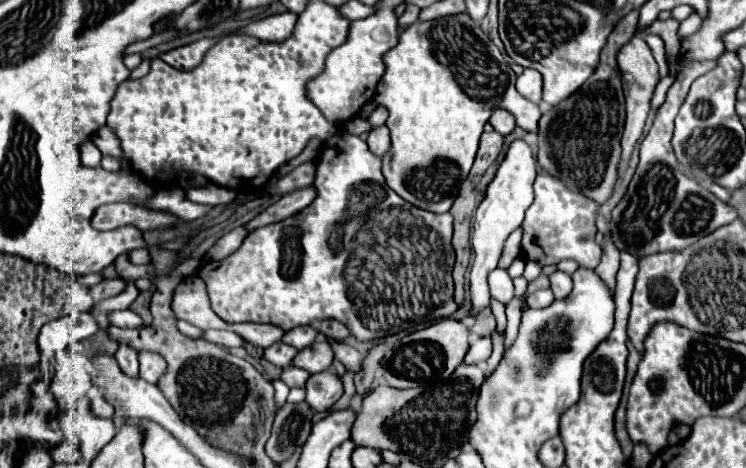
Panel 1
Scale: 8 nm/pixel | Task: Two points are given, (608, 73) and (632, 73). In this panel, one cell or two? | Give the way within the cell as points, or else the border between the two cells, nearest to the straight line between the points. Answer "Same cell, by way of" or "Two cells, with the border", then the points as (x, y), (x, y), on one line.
Two cells, with the border (624, 128), (626, 101), (622, 88), (622, 75), (619, 71), (616, 56), (623, 48), (623, 45), (626, 45), (634, 36), (639, 35)

